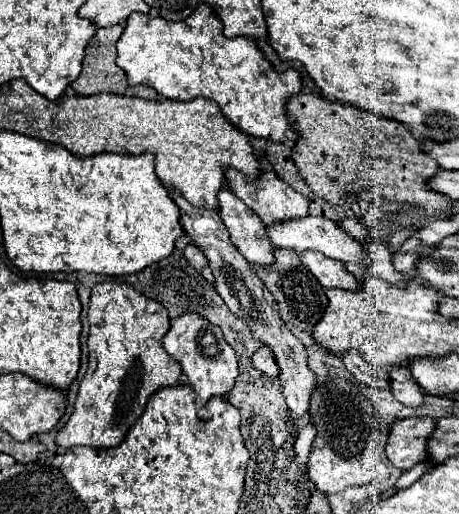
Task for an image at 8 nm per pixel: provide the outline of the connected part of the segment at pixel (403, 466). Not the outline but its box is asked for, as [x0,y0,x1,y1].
[387,418,435,470]

